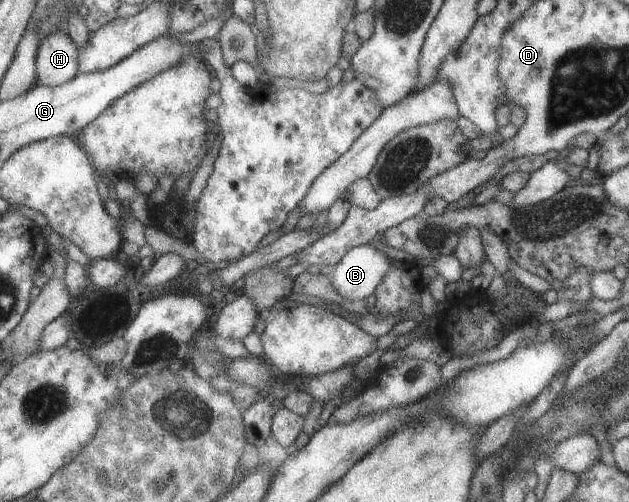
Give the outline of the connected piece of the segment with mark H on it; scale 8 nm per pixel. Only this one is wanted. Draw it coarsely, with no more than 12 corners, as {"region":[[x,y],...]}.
{"region":[[57,31],[40,41],[40,84],[65,85],[80,74],[80,48]]}

